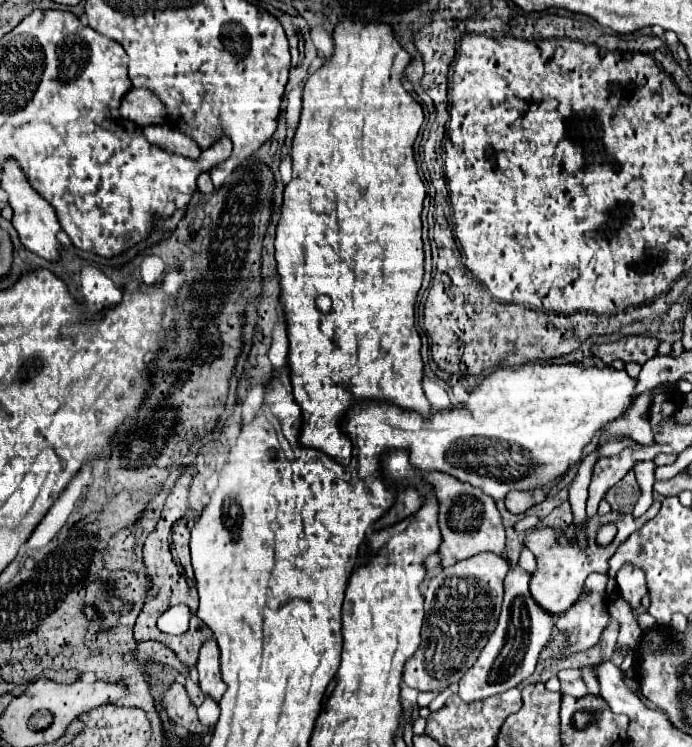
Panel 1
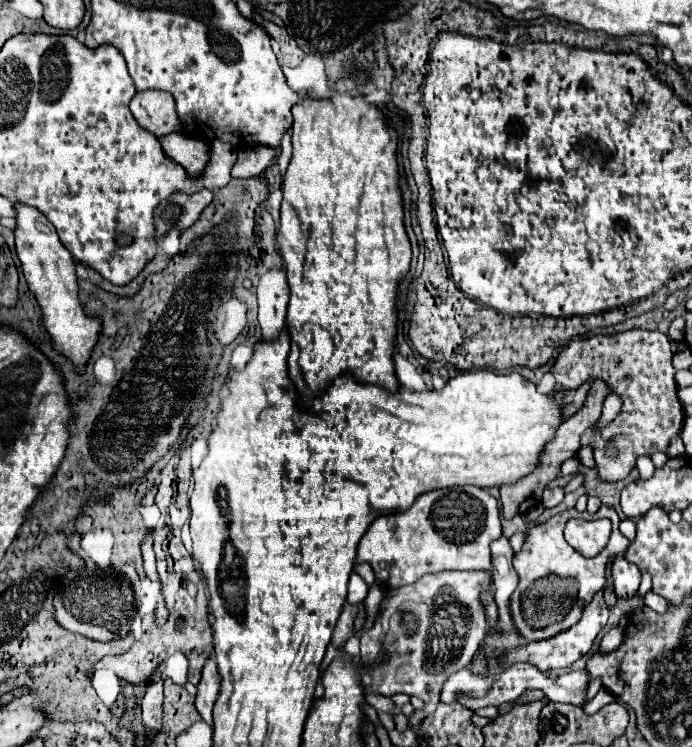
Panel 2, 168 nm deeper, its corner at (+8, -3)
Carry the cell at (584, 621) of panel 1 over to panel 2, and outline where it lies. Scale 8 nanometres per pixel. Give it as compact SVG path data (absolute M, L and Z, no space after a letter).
M596 592L596 596L584 604L582 608L582 618L580 622L576 622L572 628L564 630L564 632L558 632L556 636L548 638L548 640L540 640L540 642L528 642L526 646L516 648L516 650L510 650L504 654L504 666L509 668L516 662L528 662L532 664L534 668L538 668L540 672L548 672L548 670L558 670L558 668L568 668L572 666L576 660L580 660L584 654L588 654L588 650L592 648L594 644L594 638L598 636L598 632L606 626L608 622L608 608L604 604L604 592Z

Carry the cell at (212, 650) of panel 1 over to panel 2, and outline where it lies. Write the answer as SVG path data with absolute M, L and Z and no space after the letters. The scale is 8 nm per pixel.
M210 656L202 668L202 676L198 682L198 694L196 694L196 710L200 712L202 720L212 724L212 706L220 692L220 674L216 668L214 656Z

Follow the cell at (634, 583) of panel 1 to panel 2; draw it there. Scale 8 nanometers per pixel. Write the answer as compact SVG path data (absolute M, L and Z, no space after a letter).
M618 556L612 564L612 574L614 574L614 590L618 598L630 600L638 586L640 586L640 570L636 564L628 562L626 558Z

